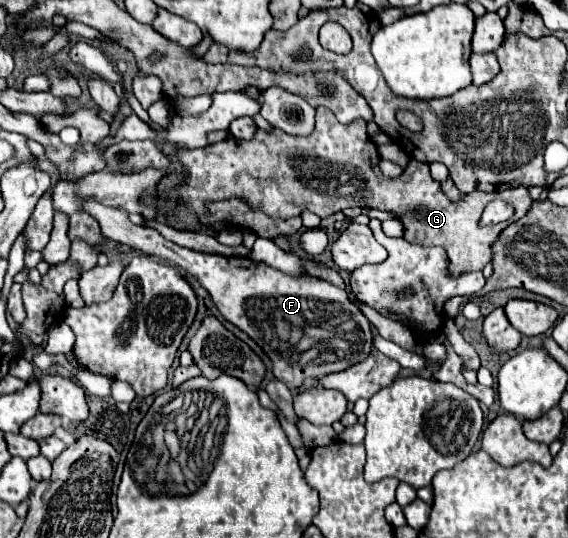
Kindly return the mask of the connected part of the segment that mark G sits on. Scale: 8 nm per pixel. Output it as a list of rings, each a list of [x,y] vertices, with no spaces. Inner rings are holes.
[[[317,107],[315,119],[315,131],[307,137],[295,137],[279,129],[273,129],[271,133],[259,129],[253,141],[225,139],[205,149],[177,151],[181,165],[189,171],[185,181],[173,187],[165,199],[159,195],[147,197],[147,205],[155,207],[157,217],[163,217],[173,225],[177,225],[175,207],[179,203],[189,205],[199,221],[203,215],[207,215],[207,203],[219,199],[225,201],[231,197],[243,199],[251,209],[259,209],[271,215],[271,219],[291,219],[303,211],[329,217],[347,207],[363,205],[371,209],[393,211],[405,225],[405,239],[409,243],[421,247],[443,247],[447,251],[447,271],[455,277],[467,271],[483,271],[483,267],[491,261],[491,245],[497,235],[503,231],[503,227],[523,217],[533,203],[525,187],[501,189],[497,193],[475,191],[463,201],[453,203],[441,193],[441,187],[429,175],[429,167],[415,159],[411,159],[401,177],[389,179],[379,171],[377,165],[373,165],[377,147],[367,137],[367,121],[357,119],[349,125],[343,125],[327,107]],[[493,199],[509,201],[515,209],[515,215],[509,221],[493,227],[477,227],[485,205]]]

